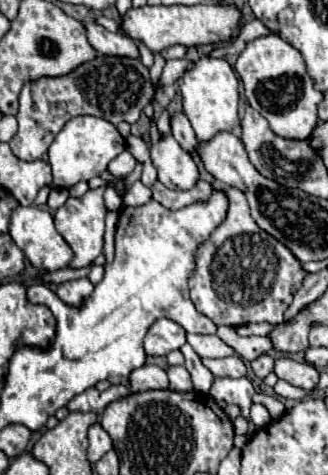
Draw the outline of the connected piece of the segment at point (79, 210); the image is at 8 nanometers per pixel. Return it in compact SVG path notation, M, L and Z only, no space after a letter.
M104 186L96 190L88 190L82 198L68 198L64 206L60 206L54 214L54 224L56 230L68 240L70 248L74 250L74 260L70 262L72 268L82 268L94 262L98 254L102 254L104 246L104 216L106 216L106 206L104 206Z

